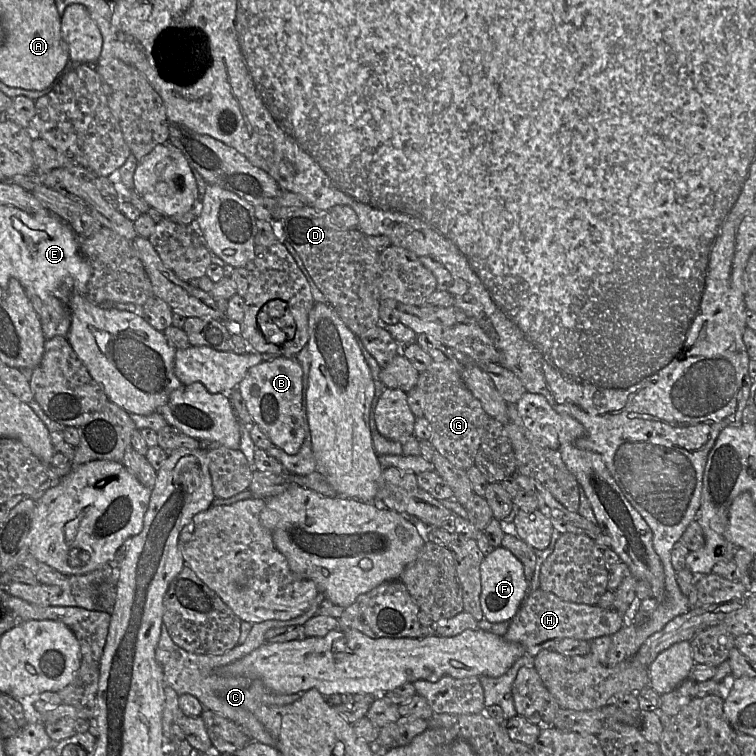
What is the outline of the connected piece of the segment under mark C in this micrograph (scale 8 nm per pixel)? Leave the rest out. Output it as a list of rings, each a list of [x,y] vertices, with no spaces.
[[[319,590],[308,610],[297,618],[270,620],[253,624],[244,643],[236,645],[221,655],[201,655],[184,650],[173,642],[167,628],[162,624],[160,638],[155,648],[155,659],[163,671],[165,686],[174,689],[178,695],[193,695],[205,709],[213,711],[240,726],[250,736],[252,741],[258,741],[276,748],[273,737],[254,715],[256,709],[261,705],[273,705],[262,703],[262,691],[266,687],[260,681],[253,681],[241,676],[224,675],[220,672],[220,669],[264,645],[266,643],[265,634],[268,630],[304,626],[309,619],[316,615],[324,598],[324,594]]]

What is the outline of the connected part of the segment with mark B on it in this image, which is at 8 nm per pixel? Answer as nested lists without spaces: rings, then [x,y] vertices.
[[[277,356],[248,369],[237,386],[253,423],[270,439],[273,446],[289,455],[298,453],[305,439],[302,409],[303,368],[296,358]]]

